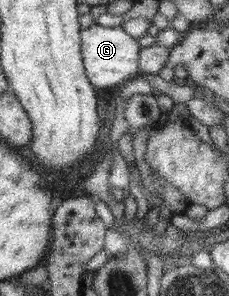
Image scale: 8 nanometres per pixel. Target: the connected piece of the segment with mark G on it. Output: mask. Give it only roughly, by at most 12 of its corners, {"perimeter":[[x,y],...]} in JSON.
{"perimeter":[[121,26],[80,29],[98,91],[138,76],[139,45]]}

